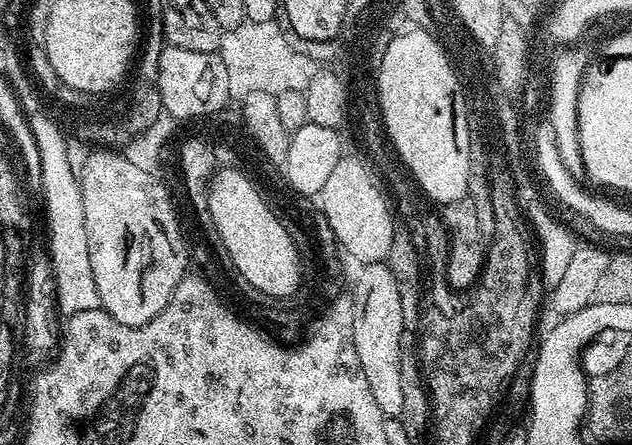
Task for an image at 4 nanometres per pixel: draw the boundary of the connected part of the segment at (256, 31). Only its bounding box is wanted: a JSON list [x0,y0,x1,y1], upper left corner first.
[224,20,314,102]

